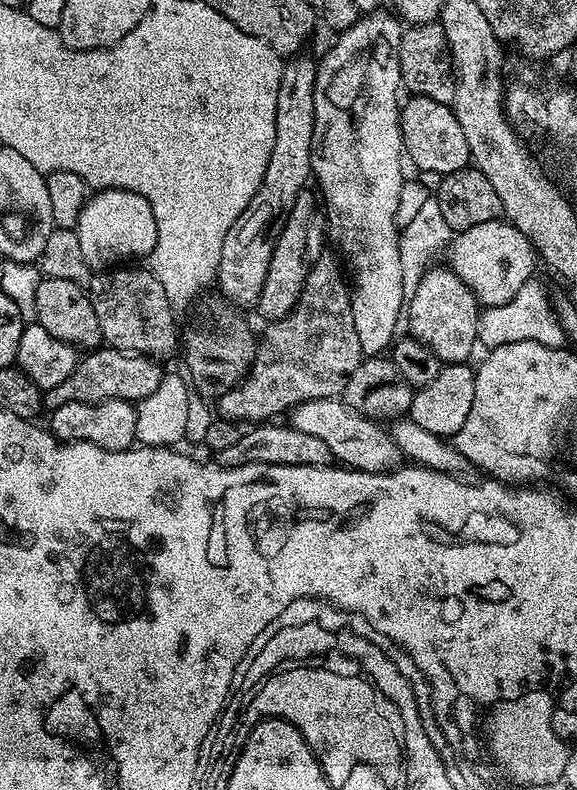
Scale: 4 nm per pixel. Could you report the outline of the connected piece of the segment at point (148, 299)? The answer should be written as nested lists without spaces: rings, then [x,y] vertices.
[[[117,266],[97,271],[91,277],[90,295],[103,343],[134,356],[168,356],[178,348],[174,305],[166,298],[162,282],[153,273],[147,267],[136,267],[140,266]]]

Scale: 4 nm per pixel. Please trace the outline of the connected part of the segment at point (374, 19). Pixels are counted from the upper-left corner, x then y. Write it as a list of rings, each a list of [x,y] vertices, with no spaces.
[[[385,10],[372,11],[370,13],[361,15],[360,19],[354,22],[354,26],[350,26],[345,32],[339,33],[335,37],[336,41],[332,44],[332,49],[325,54],[324,57],[319,57],[316,66],[316,85],[314,86],[314,138],[312,139],[312,149],[310,150],[310,162],[312,163],[312,176],[314,177],[314,184],[316,180],[315,187],[318,189],[319,195],[322,197],[322,204],[328,207],[328,214],[326,214],[327,221],[327,239],[331,241],[334,245],[335,251],[339,253],[342,257],[343,263],[346,265],[347,271],[350,273],[350,284],[351,284],[351,294],[352,294],[352,309],[354,310],[354,327],[358,333],[358,346],[362,346],[365,357],[371,358],[374,356],[379,356],[381,354],[387,353],[389,348],[392,346],[396,334],[394,332],[394,322],[397,319],[399,310],[406,304],[406,297],[403,294],[403,268],[402,261],[399,257],[399,236],[398,223],[396,224],[396,216],[401,215],[402,212],[402,197],[404,194],[404,181],[406,179],[406,173],[404,173],[404,164],[406,168],[406,157],[404,154],[404,143],[402,142],[402,134],[400,133],[400,110],[402,107],[401,101],[398,99],[396,101],[396,95],[402,92],[402,85],[400,83],[400,37],[402,35],[402,24],[399,19],[391,11],[384,12]]]

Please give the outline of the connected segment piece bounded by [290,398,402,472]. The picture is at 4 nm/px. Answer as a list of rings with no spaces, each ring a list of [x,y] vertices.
[[[343,399],[307,400],[291,409],[291,427],[297,428],[302,434],[314,434],[314,438],[324,442],[330,454],[341,465],[357,468],[359,472],[390,472],[401,467],[402,453],[392,440],[392,435],[374,420],[367,416],[359,416],[353,408],[347,408]]]

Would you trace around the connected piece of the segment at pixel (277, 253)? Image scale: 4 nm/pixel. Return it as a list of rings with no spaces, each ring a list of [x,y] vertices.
[[[311,191],[300,192],[298,198],[294,198],[294,210],[290,210],[290,218],[286,218],[286,226],[282,226],[277,245],[274,246],[273,257],[270,258],[269,270],[258,301],[258,309],[260,308],[261,314],[265,316],[265,321],[280,320],[286,314],[290,314],[304,289],[304,279],[308,277],[310,267],[306,256],[306,230],[310,221],[318,216],[318,196],[315,191]]]

